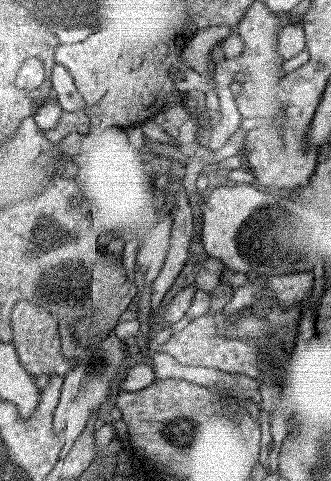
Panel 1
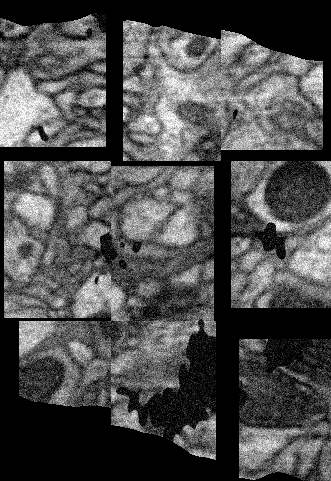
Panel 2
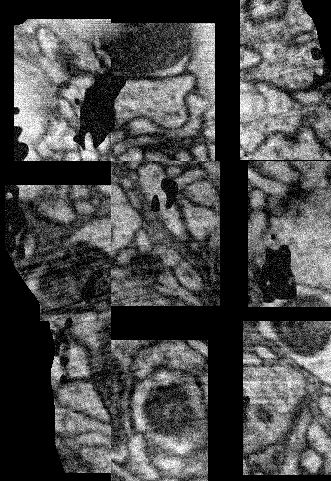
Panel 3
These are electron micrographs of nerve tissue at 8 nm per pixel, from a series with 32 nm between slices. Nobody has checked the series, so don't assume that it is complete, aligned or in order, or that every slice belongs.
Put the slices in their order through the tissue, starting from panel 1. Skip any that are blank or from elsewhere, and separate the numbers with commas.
1, 3, 2

